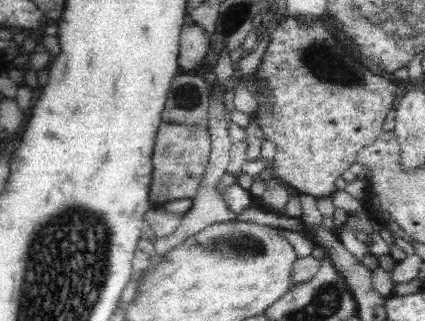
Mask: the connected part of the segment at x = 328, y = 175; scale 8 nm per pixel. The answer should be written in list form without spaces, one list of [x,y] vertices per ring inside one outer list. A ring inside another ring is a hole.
[[[290,16],[271,32],[271,40],[269,40],[269,44],[265,48],[259,68],[257,67],[257,79],[259,79],[259,86],[254,95],[258,101],[258,107],[254,114],[257,121],[259,121],[259,127],[261,127],[265,138],[276,144],[271,176],[284,181],[299,193],[305,193],[318,199],[326,195],[331,196],[333,192],[337,191],[335,180],[356,161],[359,151],[375,142],[375,139],[382,132],[383,122],[385,122],[387,114],[391,111],[391,104],[395,102],[395,96],[397,96],[399,90],[392,80],[375,76],[375,74],[369,72],[365,65],[361,64],[359,59],[355,60],[353,56],[349,56],[348,52],[345,52],[345,48],[330,34],[329,29],[325,28],[325,22],[321,21],[320,18],[316,18],[311,25],[305,25],[301,19],[297,19],[297,16]],[[265,88],[270,90],[269,95],[273,97],[273,100],[264,100],[260,96],[261,90],[265,90]]]

